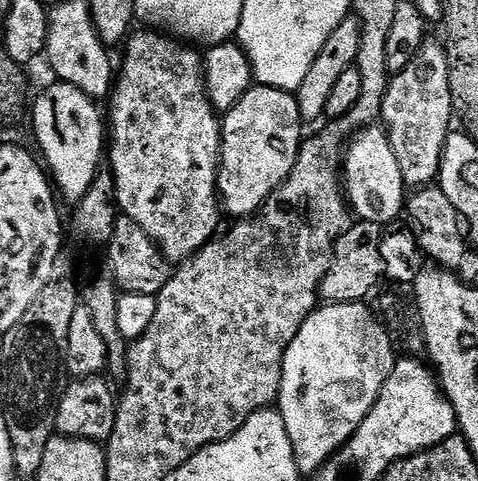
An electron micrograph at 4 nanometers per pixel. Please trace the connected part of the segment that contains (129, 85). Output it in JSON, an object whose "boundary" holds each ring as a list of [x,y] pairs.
{"boundary":[[[157,31],[142,32],[146,33],[135,32],[125,42],[124,50],[126,49],[126,54],[122,57],[122,65],[120,61],[114,87],[108,98],[108,104],[110,104],[110,113],[108,109],[108,169],[114,175],[114,191],[119,210],[125,216],[132,218],[146,232],[147,236],[152,238],[159,253],[167,262],[181,263],[201,251],[206,244],[214,240],[219,232],[218,162],[222,159],[222,122],[214,104],[211,103],[210,97],[206,93],[206,71],[203,54],[197,48],[169,35],[163,35]]]}

